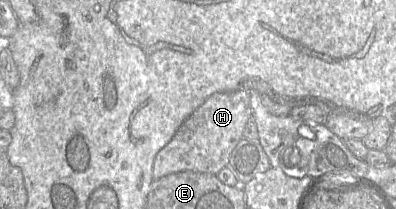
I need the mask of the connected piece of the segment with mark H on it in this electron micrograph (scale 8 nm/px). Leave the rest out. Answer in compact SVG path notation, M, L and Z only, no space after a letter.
M245 90L215 93L209 96L178 128L172 139L156 154L153 164L153 179L179 171L194 171L217 174L229 163L230 155L239 141L244 138L243 131L252 119L249 93Z

